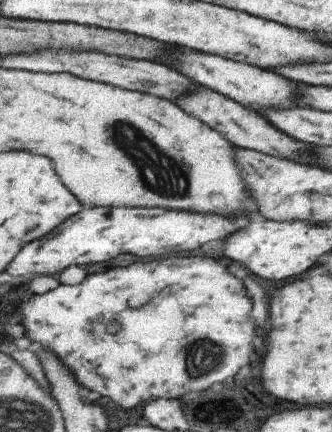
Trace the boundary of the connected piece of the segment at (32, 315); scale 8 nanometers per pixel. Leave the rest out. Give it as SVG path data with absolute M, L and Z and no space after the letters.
M170 256L160 260L142 260L128 268L116 268L106 270L102 274L86 276L82 284L70 286L62 283L55 290L47 294L34 295L18 308L17 318L25 329L25 335L33 343L38 342L44 351L51 351L71 371L75 380L89 391L98 392L102 397L107 397L115 404L124 408L136 408L146 406L156 398L182 398L186 392L196 390L202 392L216 382L224 382L238 374L242 366L250 364L250 354L254 352L254 338L256 338L256 326L250 320L252 312L252 300L246 296L244 284L240 278L228 274L228 268L212 258L192 258L192 256Z

